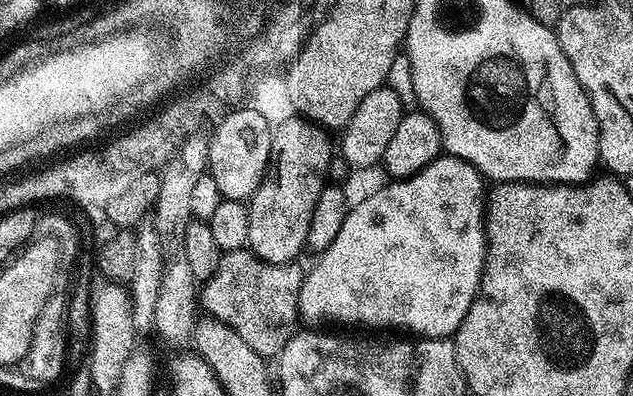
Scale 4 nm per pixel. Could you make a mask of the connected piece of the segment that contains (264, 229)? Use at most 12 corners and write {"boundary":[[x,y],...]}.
{"boundary":[[303,116],[275,123],[247,203],[247,245],[295,262],[334,142]]}

